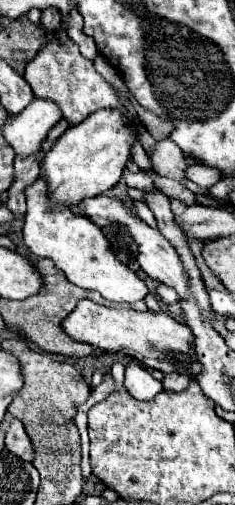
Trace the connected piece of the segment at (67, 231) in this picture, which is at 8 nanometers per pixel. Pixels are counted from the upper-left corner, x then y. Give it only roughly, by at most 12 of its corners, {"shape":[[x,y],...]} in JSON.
{"shape":[[25,189],[23,241],[65,277],[109,301],[141,301],[145,283],[101,229],[45,209]]}

